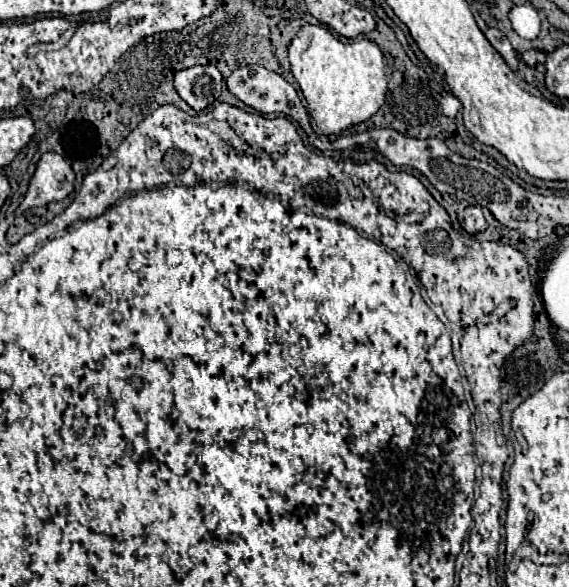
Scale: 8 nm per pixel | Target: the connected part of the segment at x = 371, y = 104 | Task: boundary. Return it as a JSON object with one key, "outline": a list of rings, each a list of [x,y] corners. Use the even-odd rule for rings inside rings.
{"outline":[[[304,26],[288,48],[288,59],[292,74],[308,102],[308,112],[324,136],[340,134],[346,128],[372,118],[384,104],[384,56],[368,38],[342,40],[324,26]]]}

